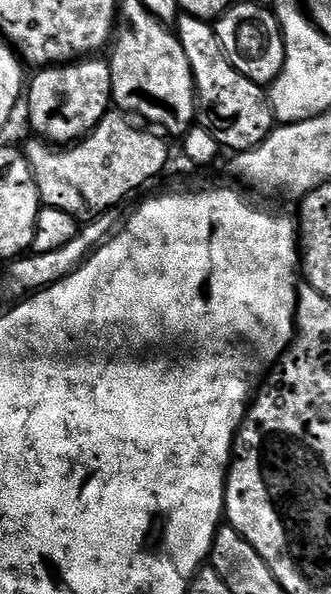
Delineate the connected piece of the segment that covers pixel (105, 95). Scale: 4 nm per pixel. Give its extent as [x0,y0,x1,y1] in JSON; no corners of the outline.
[27,55,113,147]

